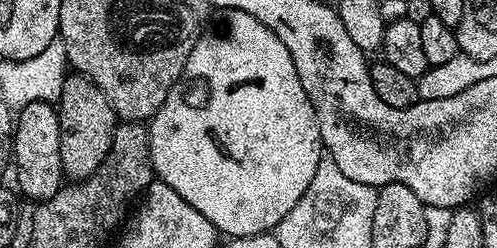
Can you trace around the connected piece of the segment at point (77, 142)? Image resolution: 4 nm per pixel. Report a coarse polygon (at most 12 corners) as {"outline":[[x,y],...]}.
{"outline":[[68,74],[57,101],[61,166],[105,162],[117,117],[93,81]]}

